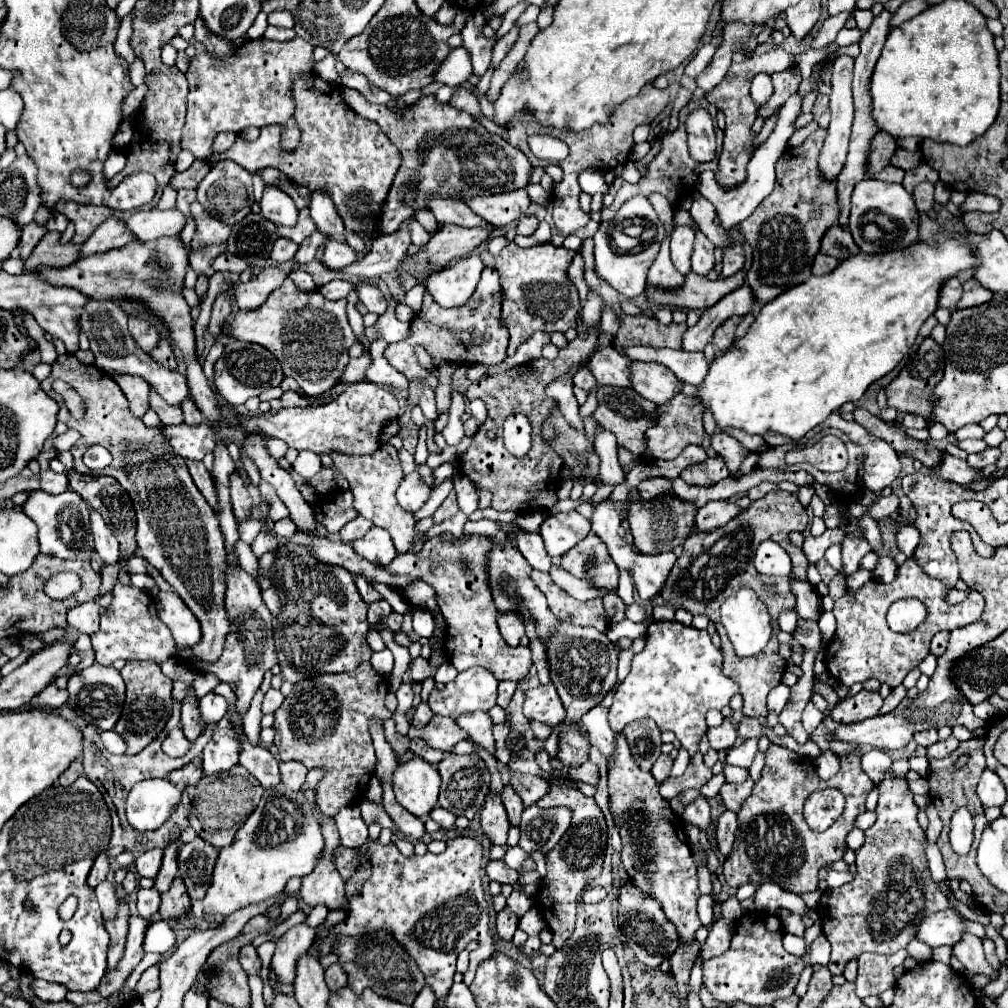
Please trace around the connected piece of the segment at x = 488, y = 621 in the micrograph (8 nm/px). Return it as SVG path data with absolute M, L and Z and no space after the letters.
M435 536L431 540L425 542L425 548L421 550L421 554L399 554L391 564L387 566L381 566L381 564L373 564L369 562L367 558L361 558L353 548L351 544L343 544L343 542L331 542L327 538L315 538L313 546L311 546L311 552L313 556L317 556L317 560L325 562L325 564L333 564L333 566L343 566L347 568L351 574L361 574L365 576L369 582L381 582L381 584L387 584L387 586L405 586L409 582L413 582L413 578L421 578L423 582L429 582L435 590L437 590L437 602L439 602L439 608L441 608L441 614L445 618L445 624L447 624L447 634L451 638L445 638L445 648L447 648L447 658L449 662L461 672L461 670L467 670L471 666L485 666L487 670L491 670L495 674L497 680L513 680L513 682L519 682L527 676L529 668L531 668L531 650L527 646L509 646L503 636L499 634L499 628L497 628L497 608L493 604L493 596L491 596L491 588L489 588L489 574L487 574L487 558L489 558L489 552L491 552L491 538L483 538L483 536L477 536L477 538L469 538L469 540L463 540L465 536L461 536L461 540L457 542L449 542L449 540L443 540L441 536Z

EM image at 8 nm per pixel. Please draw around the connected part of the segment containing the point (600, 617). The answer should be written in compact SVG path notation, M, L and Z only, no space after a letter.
M539 570L531 572L531 580L545 594L549 608L561 622L577 624L577 626L593 626L599 632L607 630L607 614L603 608L603 598L595 598L589 602L577 602L567 592L563 592L549 574Z

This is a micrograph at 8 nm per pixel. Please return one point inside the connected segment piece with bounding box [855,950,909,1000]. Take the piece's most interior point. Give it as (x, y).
(875, 975)

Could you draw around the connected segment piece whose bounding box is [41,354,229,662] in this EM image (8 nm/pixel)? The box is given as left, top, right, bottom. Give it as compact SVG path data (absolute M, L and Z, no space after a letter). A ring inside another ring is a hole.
M63 354L53 362L53 372L41 382L41 388L59 402L59 420L81 434L77 444L71 448L75 472L83 474L85 466L81 458L91 444L101 444L111 452L113 478L127 486L127 494L131 496L137 512L139 554L159 570L159 574L199 620L201 642L193 646L193 654L205 662L215 662L225 644L225 630L229 630L229 620L225 618L223 606L227 552L217 516L193 484L185 460L175 454L169 442L163 438L161 426L145 426L141 418L131 414L125 394L101 368L85 366L73 354ZM57 378L71 384L85 400L87 412L83 420L75 420L65 408L63 398L51 388L53 380Z

